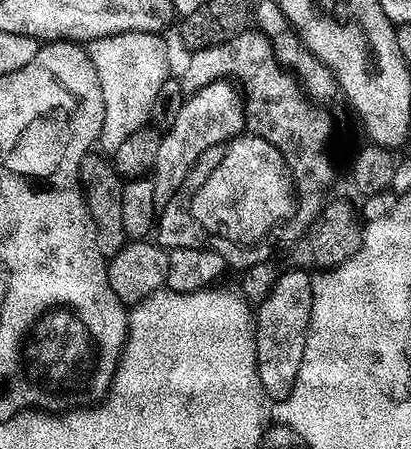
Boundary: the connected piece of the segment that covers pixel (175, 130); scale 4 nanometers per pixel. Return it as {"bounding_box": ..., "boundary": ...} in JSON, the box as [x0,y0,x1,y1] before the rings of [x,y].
{"bounding_box":[151,81,245,210],"boundary":[[[234,81],[210,82],[192,89],[188,94],[191,95],[183,98],[181,108],[162,131],[160,147],[151,169],[153,200],[159,210],[170,205],[181,192],[179,190],[186,185],[192,167],[206,150],[230,142],[245,130],[244,100]]]}

